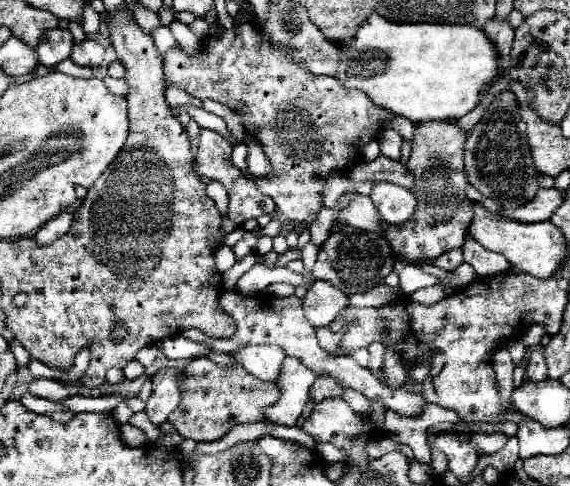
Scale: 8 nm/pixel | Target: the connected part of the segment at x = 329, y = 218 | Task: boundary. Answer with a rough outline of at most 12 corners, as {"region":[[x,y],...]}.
{"region":[[354,189],[340,197],[334,209],[318,211],[318,219],[312,223],[312,241],[322,245],[332,229],[332,221],[338,211],[346,207]]}

